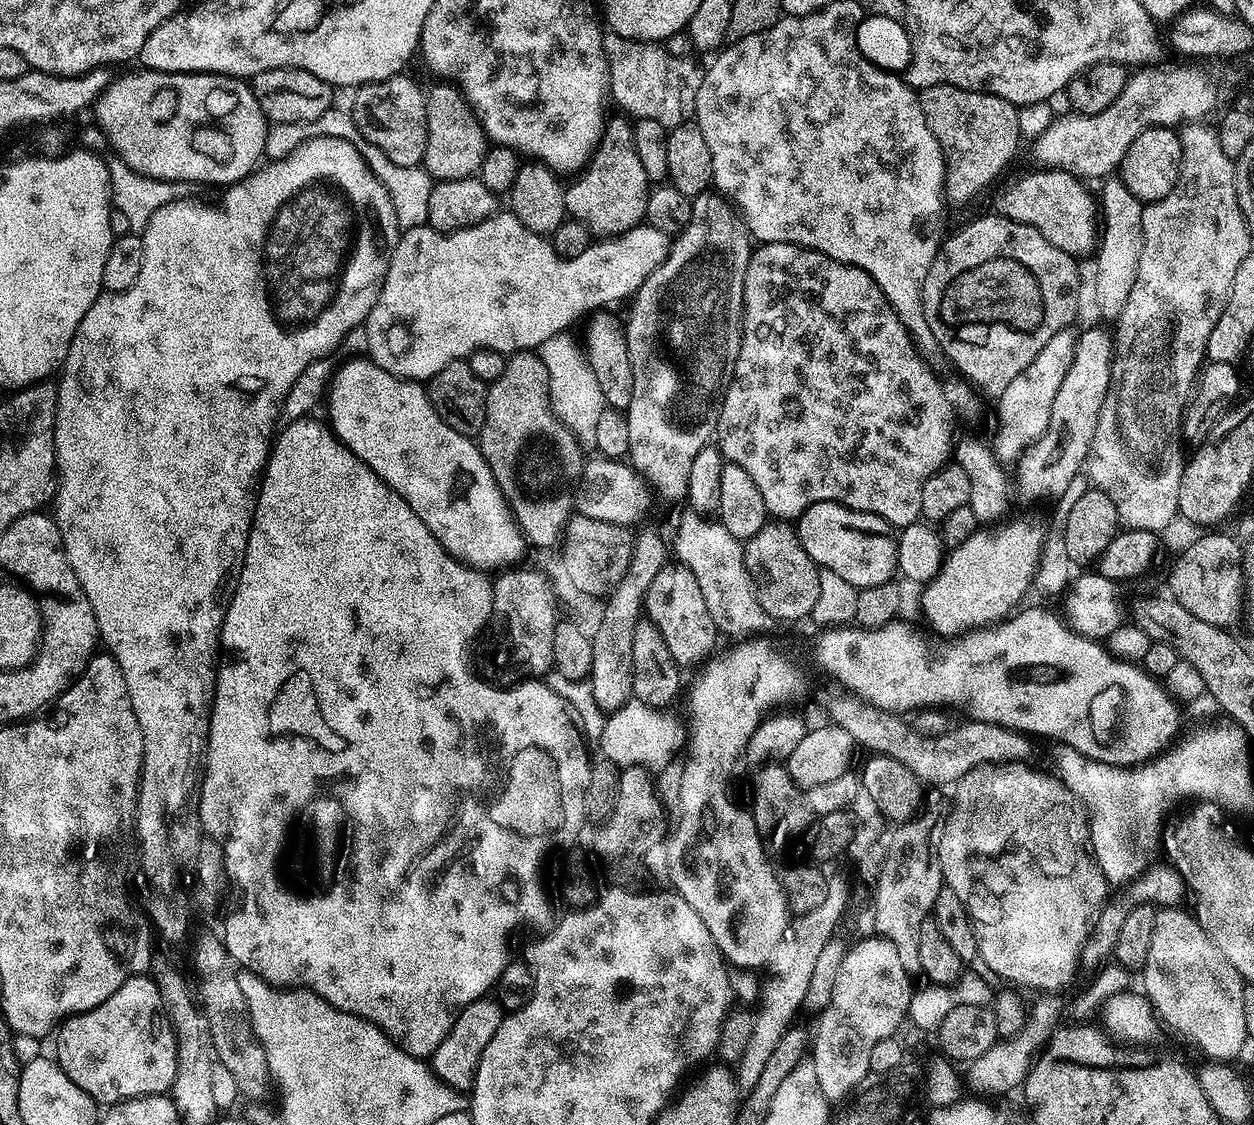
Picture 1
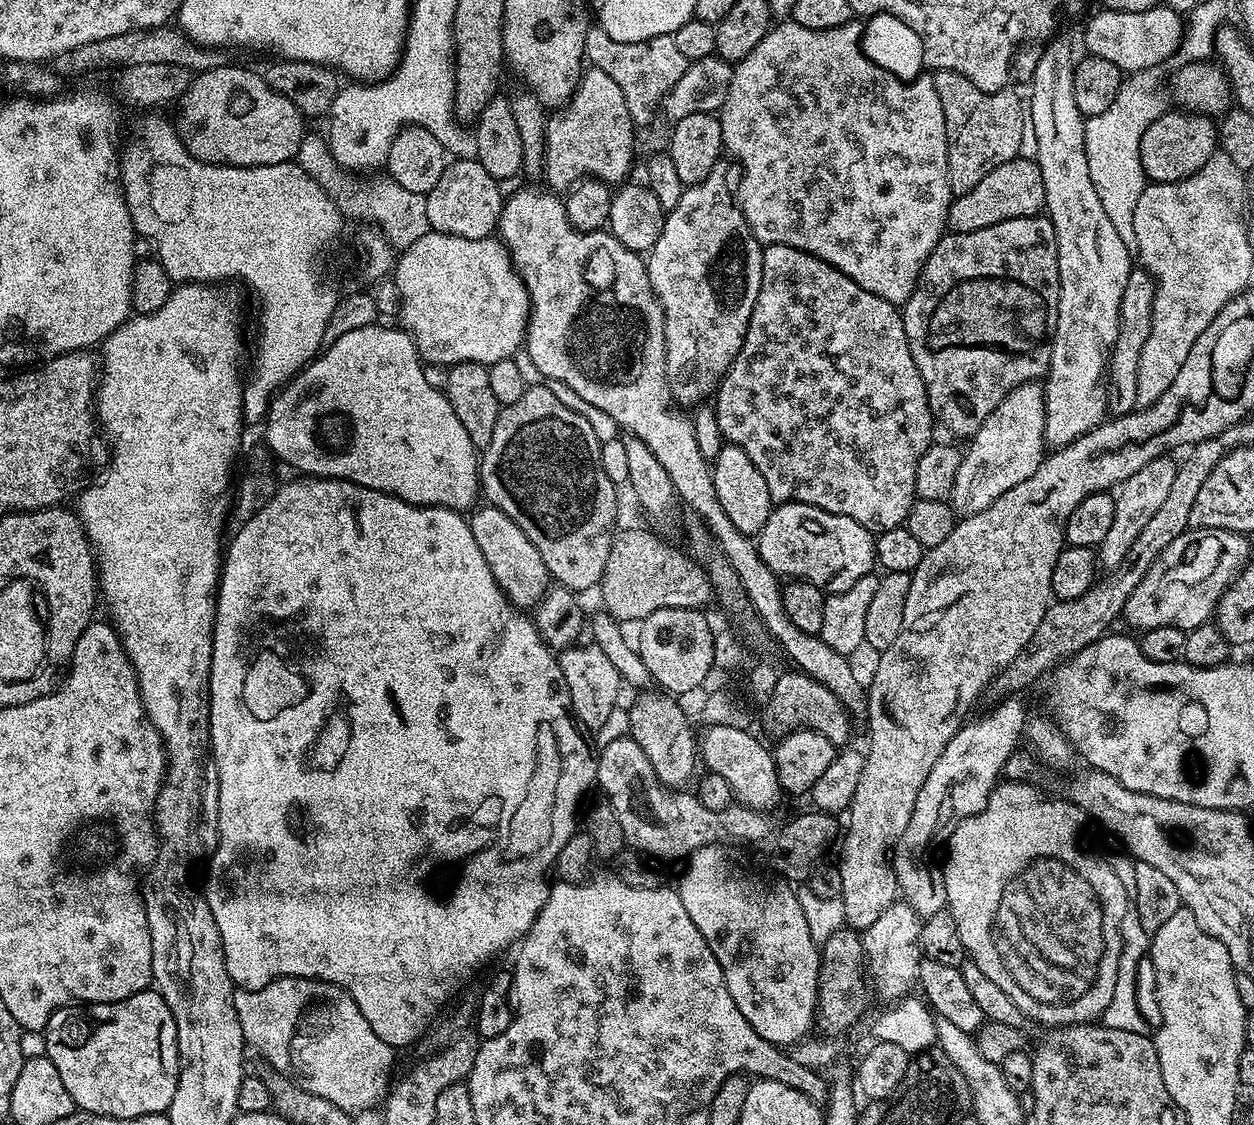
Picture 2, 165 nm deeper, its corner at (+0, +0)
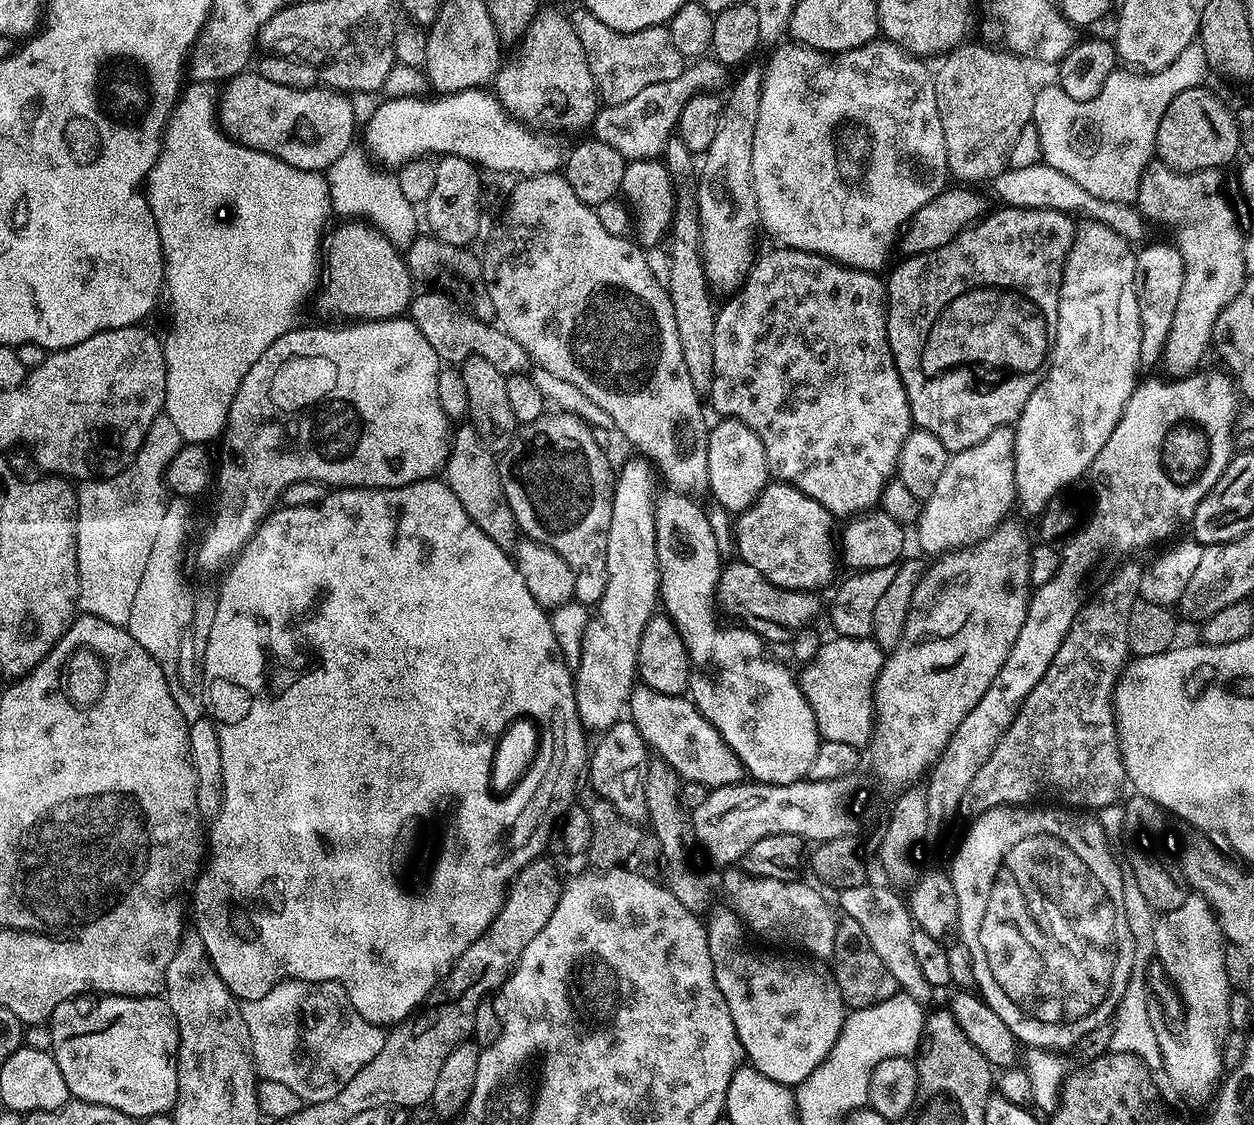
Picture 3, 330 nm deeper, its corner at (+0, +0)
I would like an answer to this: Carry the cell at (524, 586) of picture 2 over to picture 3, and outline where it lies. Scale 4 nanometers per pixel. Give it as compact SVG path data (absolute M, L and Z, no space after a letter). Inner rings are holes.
M465 426L457 432L455 429L450 440L447 472L446 482L450 490L454 490L458 502L462 502L462 510L470 514L474 526L478 526L478 530L482 530L482 534L486 534L486 538L490 538L490 542L494 542L499 548L515 549L518 543L518 529L514 510L510 510L510 502L506 502L506 494L502 490L498 460L481 442L475 428Z

